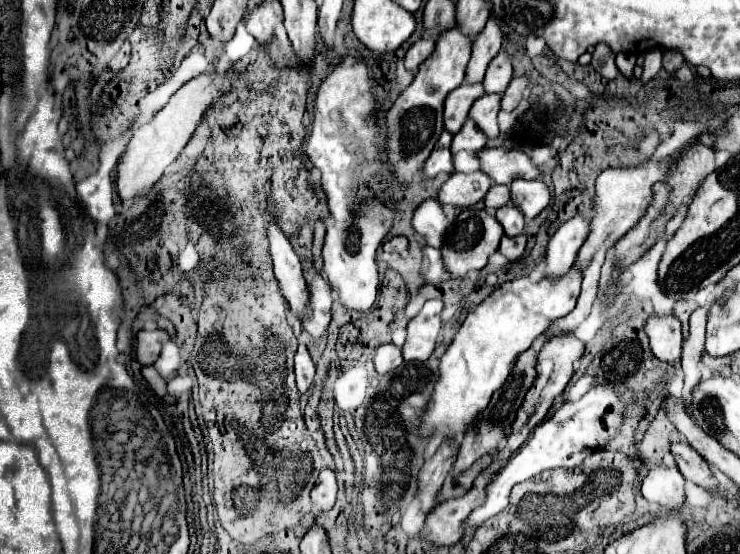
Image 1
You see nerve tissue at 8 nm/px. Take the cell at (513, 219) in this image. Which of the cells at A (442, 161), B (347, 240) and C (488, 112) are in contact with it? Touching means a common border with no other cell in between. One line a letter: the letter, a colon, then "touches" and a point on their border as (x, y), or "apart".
A: apart
B: apart
C: apart

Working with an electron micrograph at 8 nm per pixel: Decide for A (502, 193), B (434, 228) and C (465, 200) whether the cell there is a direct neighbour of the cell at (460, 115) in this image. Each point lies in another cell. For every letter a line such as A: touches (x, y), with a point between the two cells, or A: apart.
A: apart
B: apart
C: apart

